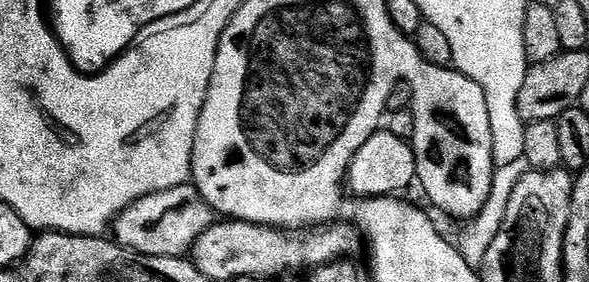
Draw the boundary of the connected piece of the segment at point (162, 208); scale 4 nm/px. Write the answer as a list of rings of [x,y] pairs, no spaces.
[[[187,183],[138,198],[121,210],[110,232],[115,243],[132,252],[147,256],[183,257],[191,253],[194,242],[213,222],[212,207],[204,201],[198,189]]]

